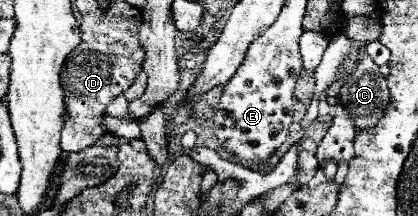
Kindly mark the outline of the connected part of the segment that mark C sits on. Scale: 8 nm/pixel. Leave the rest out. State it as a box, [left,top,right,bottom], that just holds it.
[338,48,388,132]

